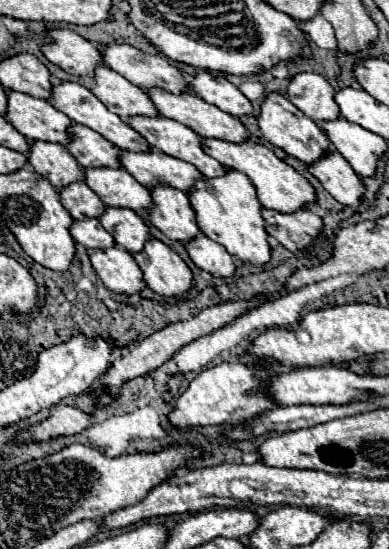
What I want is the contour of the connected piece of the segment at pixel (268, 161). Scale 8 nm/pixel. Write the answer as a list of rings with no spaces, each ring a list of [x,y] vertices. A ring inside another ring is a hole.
[[[204,139],[202,141],[204,151],[218,159],[224,167],[240,171],[250,177],[258,191],[258,199],[266,209],[274,209],[278,213],[296,213],[302,207],[310,207],[316,201],[316,191],[310,185],[310,181],[300,175],[296,169],[286,165],[282,159],[278,159],[270,149],[264,145],[258,145],[254,141],[244,141],[244,143],[228,143],[220,139]]]

